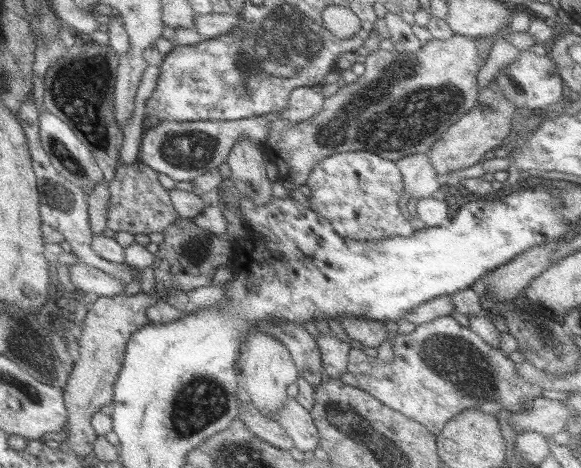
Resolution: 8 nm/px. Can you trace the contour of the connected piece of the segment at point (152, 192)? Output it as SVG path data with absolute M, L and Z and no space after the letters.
M137 162L118 167L113 179L107 184L108 205L106 227L114 233L127 232L131 235L161 233L178 214L172 207L168 190L157 181L157 174Z

